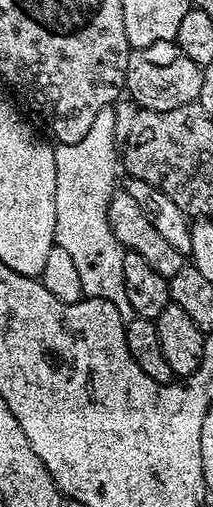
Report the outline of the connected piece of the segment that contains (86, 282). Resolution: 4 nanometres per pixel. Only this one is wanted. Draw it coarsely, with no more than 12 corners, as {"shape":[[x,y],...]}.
{"shape":[[116,112],[57,144],[55,248],[83,291],[137,317],[107,211]]}

